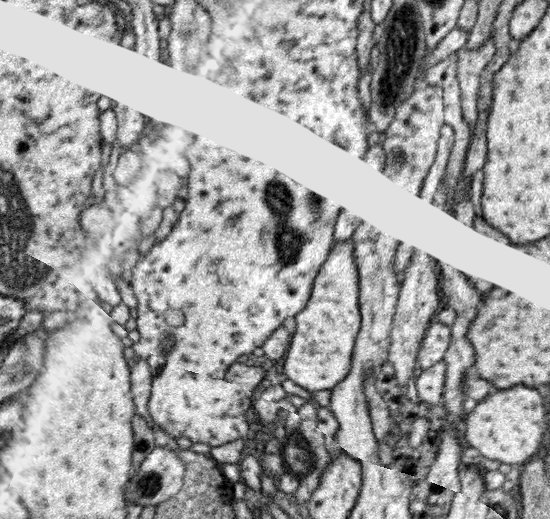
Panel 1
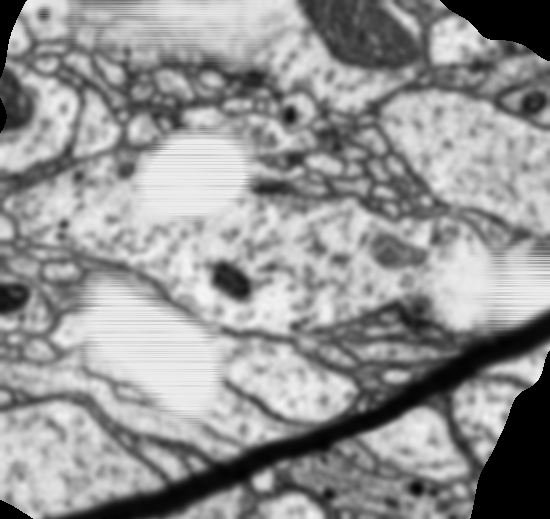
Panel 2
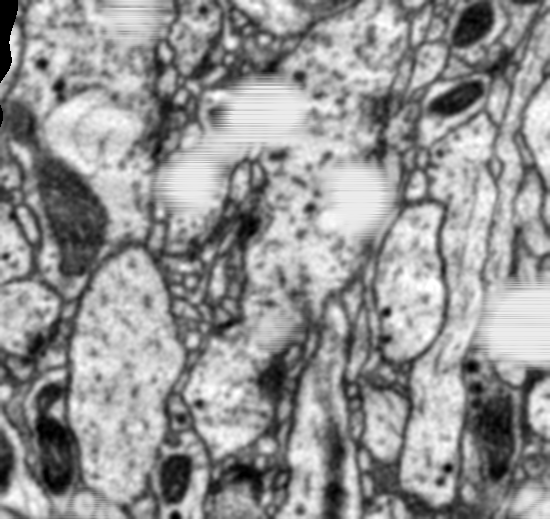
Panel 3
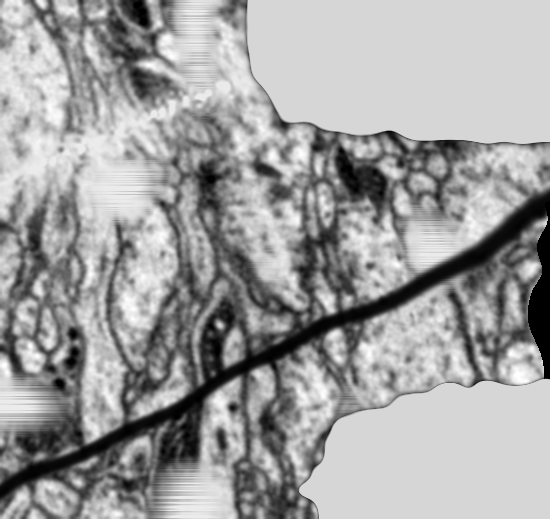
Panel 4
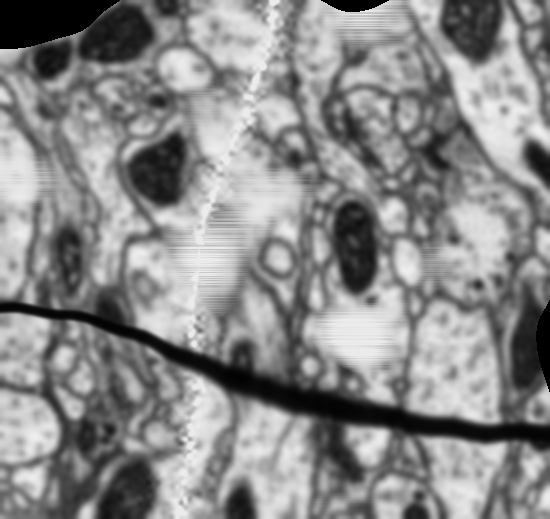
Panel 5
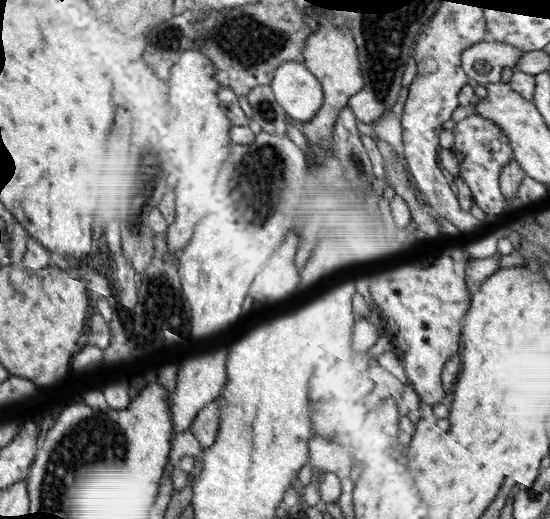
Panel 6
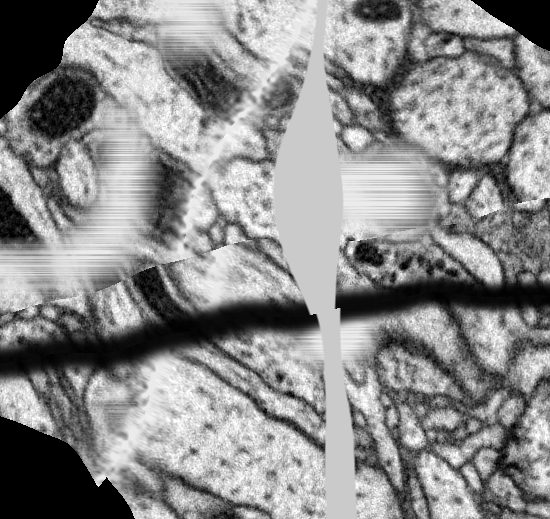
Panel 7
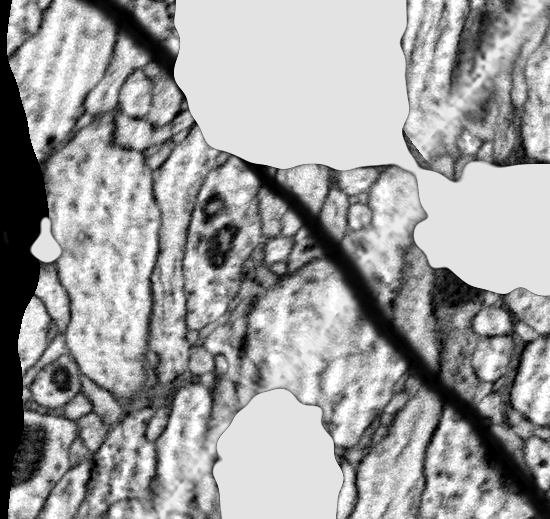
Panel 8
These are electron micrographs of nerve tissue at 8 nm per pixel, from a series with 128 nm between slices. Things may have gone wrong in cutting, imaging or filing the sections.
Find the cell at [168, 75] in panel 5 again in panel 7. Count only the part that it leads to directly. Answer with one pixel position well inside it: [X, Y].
[78, 176]

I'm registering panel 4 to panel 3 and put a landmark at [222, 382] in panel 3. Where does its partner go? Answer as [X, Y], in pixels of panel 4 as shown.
[300, 383]

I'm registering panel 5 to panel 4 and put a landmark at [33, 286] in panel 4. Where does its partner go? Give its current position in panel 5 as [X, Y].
[58, 339]

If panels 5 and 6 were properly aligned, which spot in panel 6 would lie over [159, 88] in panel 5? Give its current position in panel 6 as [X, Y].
[262, 96]

